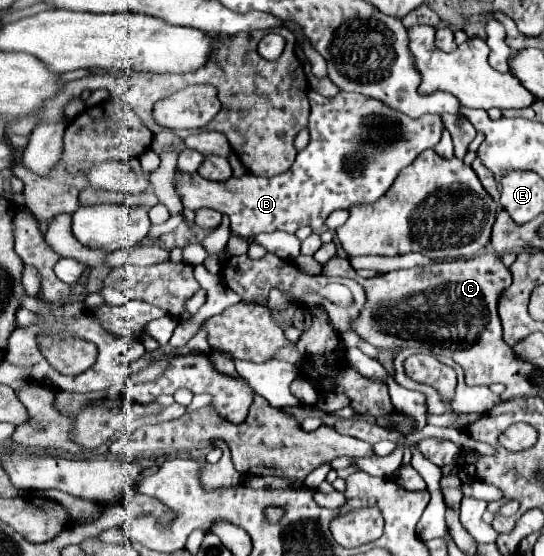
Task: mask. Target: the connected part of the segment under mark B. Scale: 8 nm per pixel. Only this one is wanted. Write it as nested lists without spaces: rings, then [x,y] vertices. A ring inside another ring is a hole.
[[[309,91],[309,101],[311,101],[311,115],[309,115],[307,129],[309,129],[311,141],[301,153],[297,153],[293,167],[289,171],[285,171],[285,175],[255,177],[249,173],[243,177],[233,177],[233,179],[223,181],[223,183],[203,179],[201,175],[195,175],[191,179],[187,175],[185,177],[177,175],[175,177],[175,191],[177,191],[177,195],[183,197],[183,205],[187,209],[193,209],[193,211],[197,211],[201,207],[211,207],[211,209],[227,215],[231,219],[231,231],[239,237],[245,237],[245,239],[251,239],[257,233],[271,233],[271,231],[295,233],[303,225],[309,225],[313,231],[321,231],[325,227],[325,219],[333,211],[351,209],[353,205],[379,201],[389,191],[389,187],[393,185],[393,181],[397,179],[401,169],[411,165],[421,151],[435,147],[441,141],[441,133],[445,129],[441,115],[423,115],[419,119],[413,119],[413,117],[407,117],[407,115],[387,107],[379,99],[365,97],[359,93],[339,91],[335,97],[323,97],[317,91]],[[371,119],[389,119],[389,121],[395,119],[399,123],[399,129],[395,129],[393,139],[385,147],[371,143],[371,137],[369,137],[369,121]],[[359,157],[363,159],[361,165],[357,163]]]

